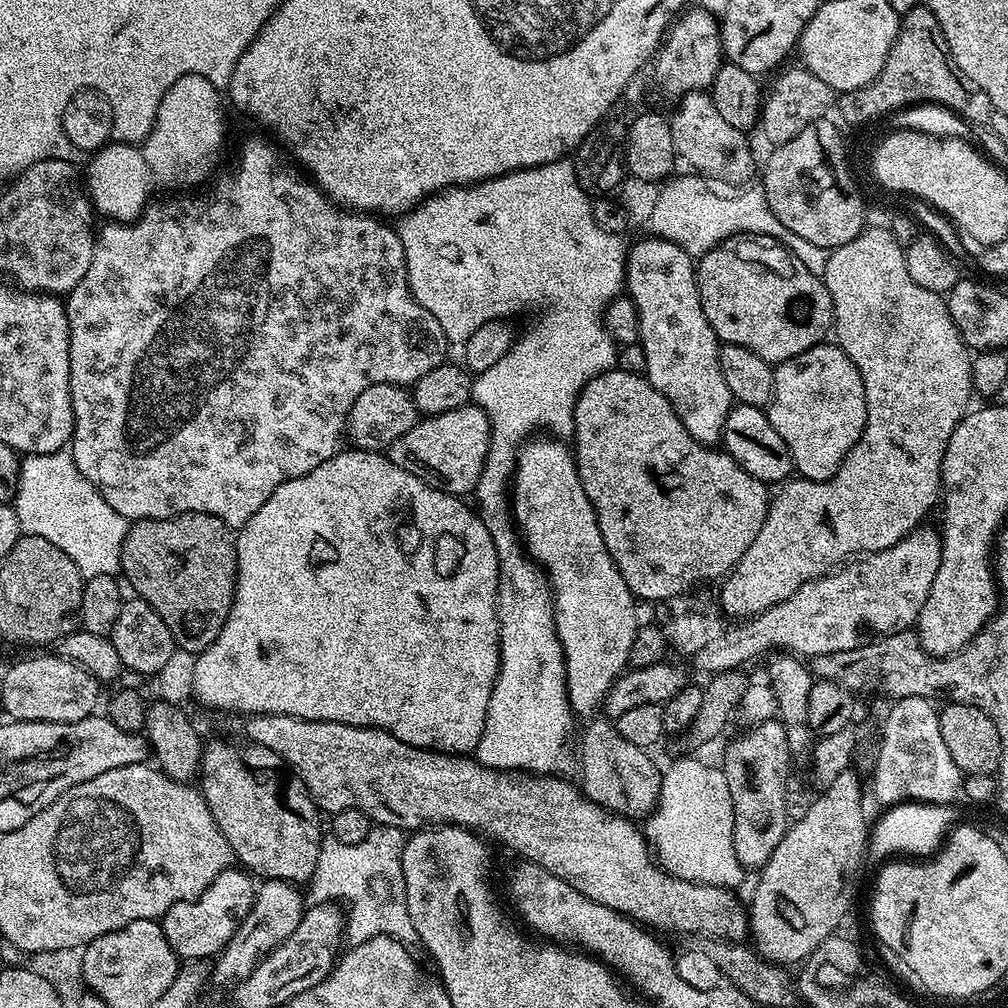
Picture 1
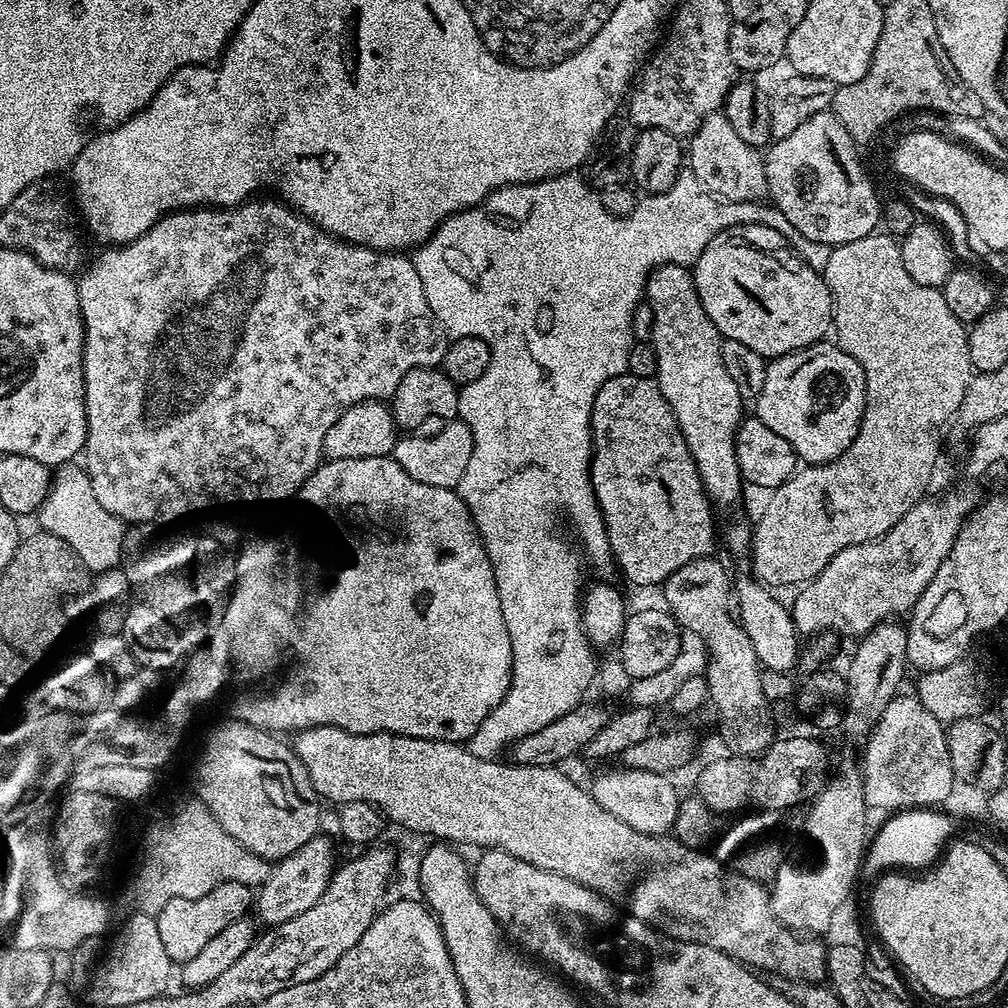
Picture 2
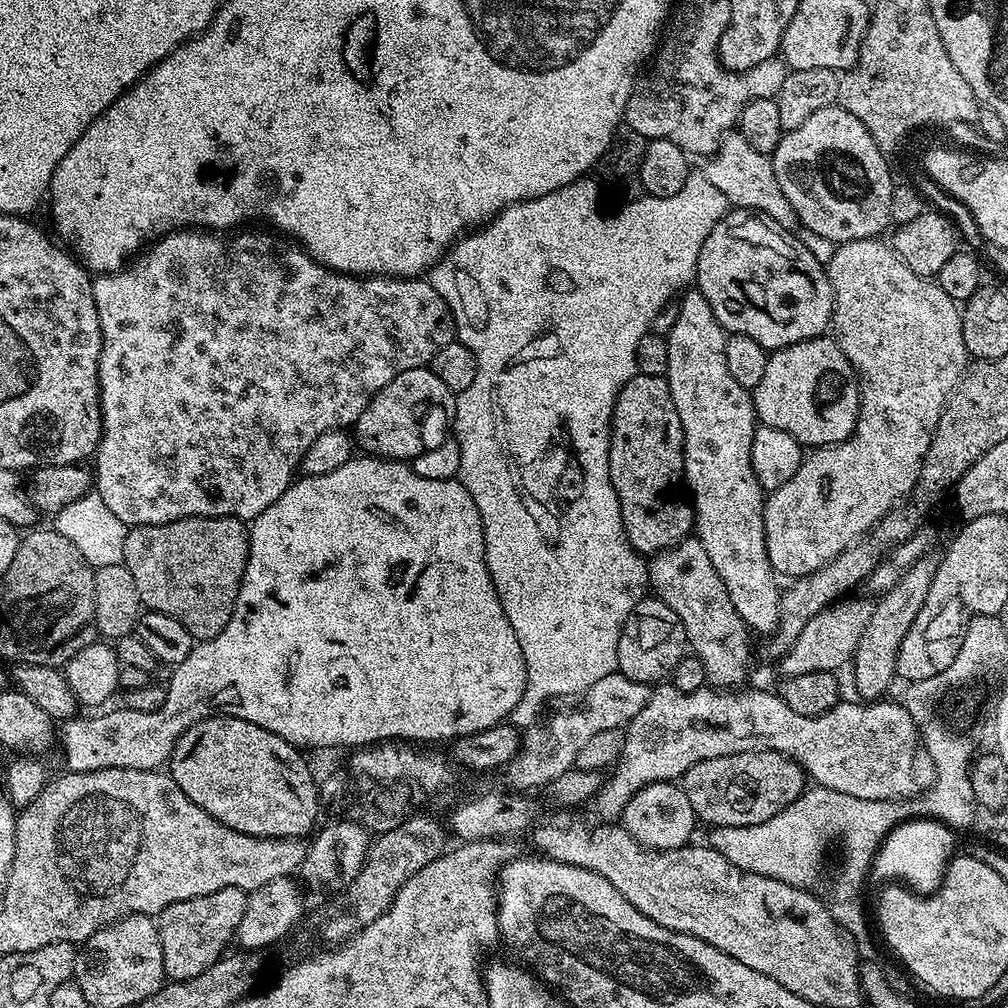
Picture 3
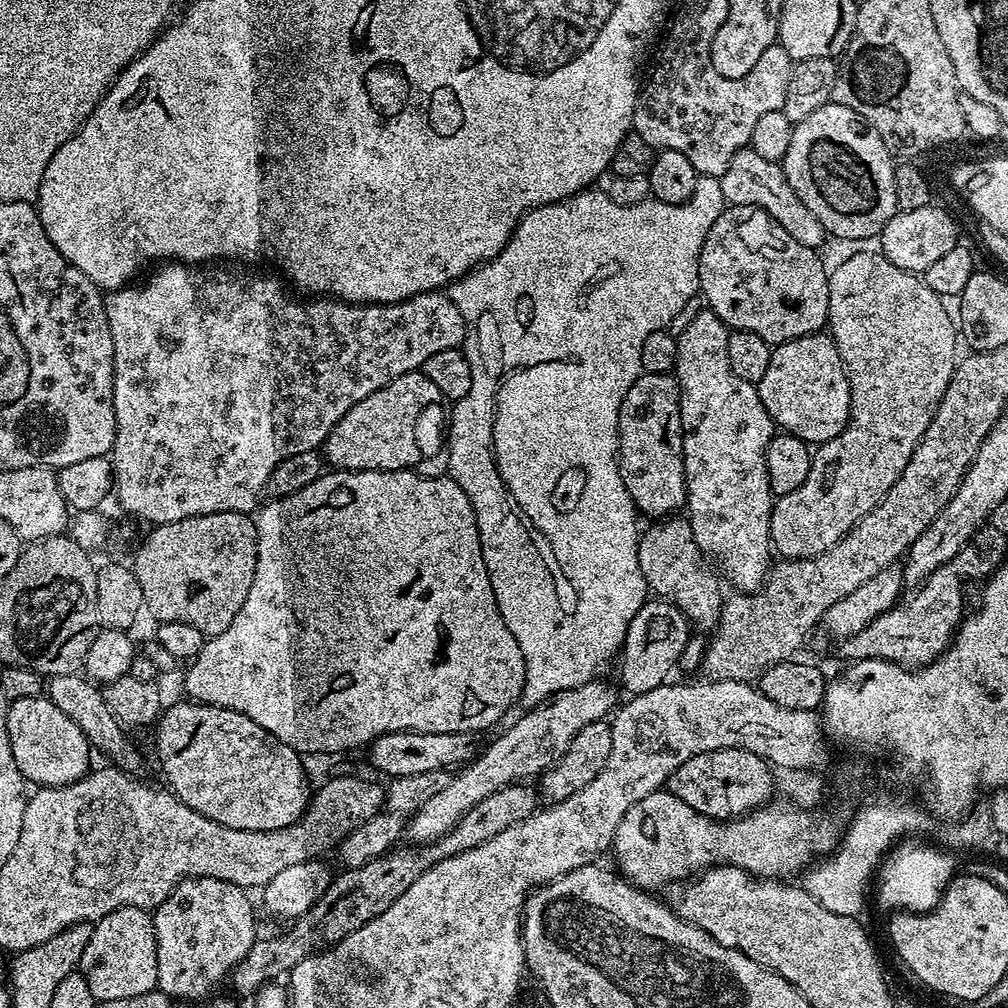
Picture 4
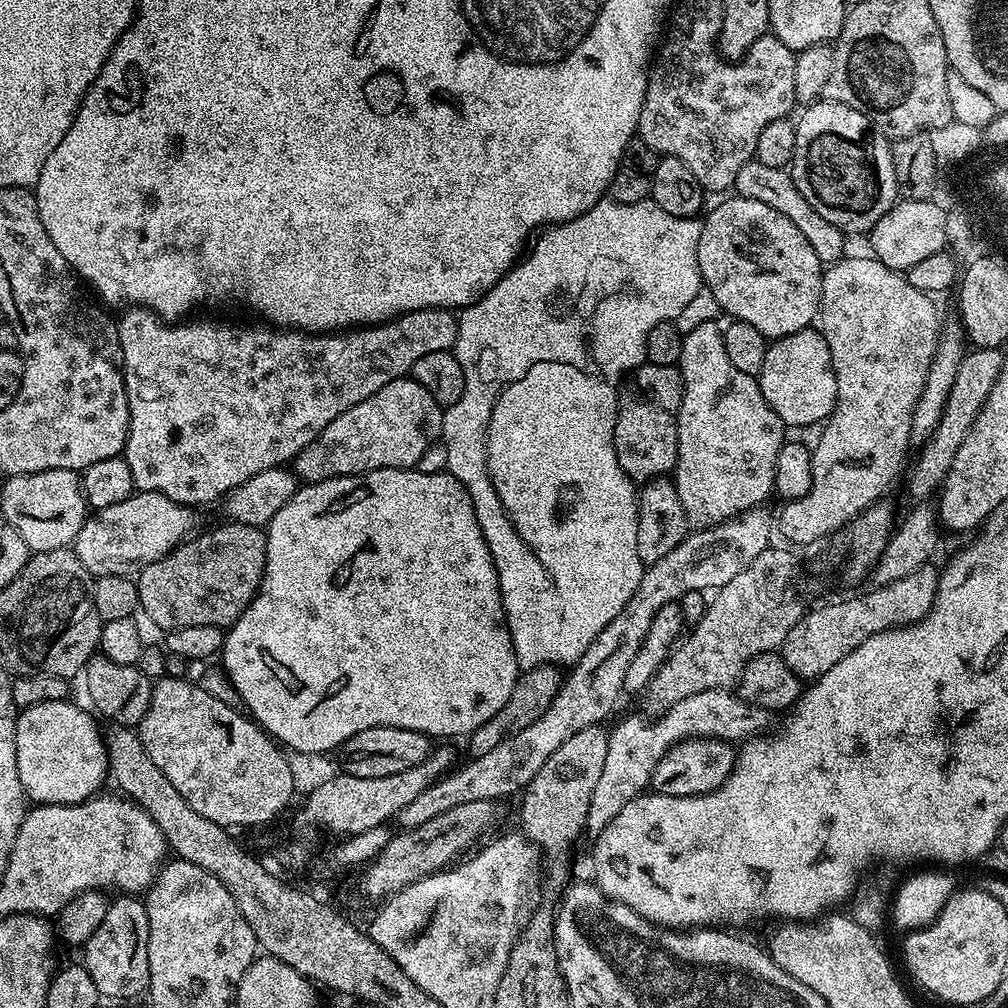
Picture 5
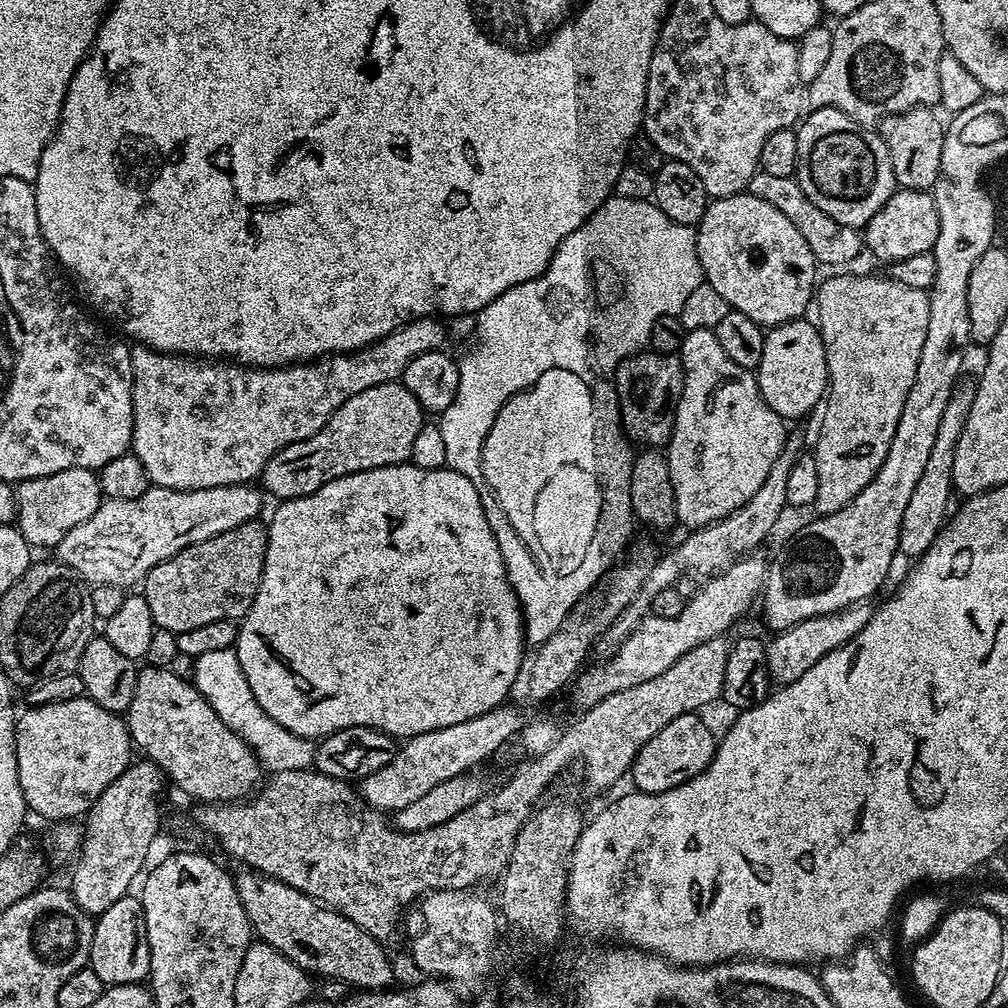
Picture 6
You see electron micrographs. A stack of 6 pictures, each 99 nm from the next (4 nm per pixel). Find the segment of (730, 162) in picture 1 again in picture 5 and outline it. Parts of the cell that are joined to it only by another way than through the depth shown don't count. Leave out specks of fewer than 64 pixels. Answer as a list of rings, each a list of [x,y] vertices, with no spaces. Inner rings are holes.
[[[753,159],[746,166],[742,166],[742,170],[738,170],[734,192],[738,196],[754,198],[754,202],[766,202],[766,206],[774,206],[774,210],[786,214],[786,218],[790,218],[790,222],[794,222],[794,226],[798,226],[798,230],[802,230],[806,242],[810,242],[810,246],[814,246],[814,254],[818,254],[821,265],[827,266],[845,259],[846,233],[838,226],[834,226],[834,222],[826,222],[826,218],[822,218],[822,214],[818,214],[818,210],[814,210],[814,206],[810,206],[810,202],[806,202],[806,198],[802,198],[798,186],[785,169],[762,166],[762,162]]]

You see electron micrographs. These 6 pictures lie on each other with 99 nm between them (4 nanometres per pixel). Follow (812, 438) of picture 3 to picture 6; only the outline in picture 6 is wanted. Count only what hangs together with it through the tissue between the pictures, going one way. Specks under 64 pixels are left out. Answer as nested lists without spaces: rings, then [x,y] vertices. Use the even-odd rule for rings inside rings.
[[[801,318],[767,329],[762,362],[754,369],[754,375],[764,401],[785,421],[792,422],[814,411],[828,391],[828,363],[819,327]]]

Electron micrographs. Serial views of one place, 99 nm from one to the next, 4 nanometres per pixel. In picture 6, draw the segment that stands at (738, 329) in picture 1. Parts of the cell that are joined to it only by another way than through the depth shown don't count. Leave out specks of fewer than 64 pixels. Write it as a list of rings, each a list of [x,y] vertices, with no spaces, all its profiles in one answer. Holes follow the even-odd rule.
[[[745,190],[737,196],[722,196],[709,203],[704,216],[696,228],[696,249],[700,269],[704,271],[704,280],[714,288],[729,304],[731,311],[746,314],[755,324],[767,330],[777,328],[791,320],[799,320],[809,311],[818,287],[818,265],[806,238],[798,234],[794,222],[774,210],[770,202],[754,198]]]

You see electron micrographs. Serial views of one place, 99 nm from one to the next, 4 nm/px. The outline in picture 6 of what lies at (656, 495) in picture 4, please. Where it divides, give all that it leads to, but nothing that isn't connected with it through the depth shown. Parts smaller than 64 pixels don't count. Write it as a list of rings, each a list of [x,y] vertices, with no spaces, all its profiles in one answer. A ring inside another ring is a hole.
[[[641,350],[635,356],[628,356],[621,360],[616,367],[614,377],[616,385],[616,397],[620,403],[620,422],[624,426],[624,435],[629,441],[636,440],[640,446],[664,446],[672,436],[672,427],[676,417],[676,403],[680,400],[682,386],[684,385],[684,371],[680,365],[679,355],[667,356],[661,352]]]

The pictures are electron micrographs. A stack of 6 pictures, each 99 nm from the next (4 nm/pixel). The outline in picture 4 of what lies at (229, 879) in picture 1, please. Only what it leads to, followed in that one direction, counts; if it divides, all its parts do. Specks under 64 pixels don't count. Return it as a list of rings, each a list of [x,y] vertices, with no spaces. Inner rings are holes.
[[[193,876],[181,880],[154,910],[158,954],[158,988],[173,1001],[200,1000],[229,979],[233,968],[258,939],[249,893],[218,878]]]

